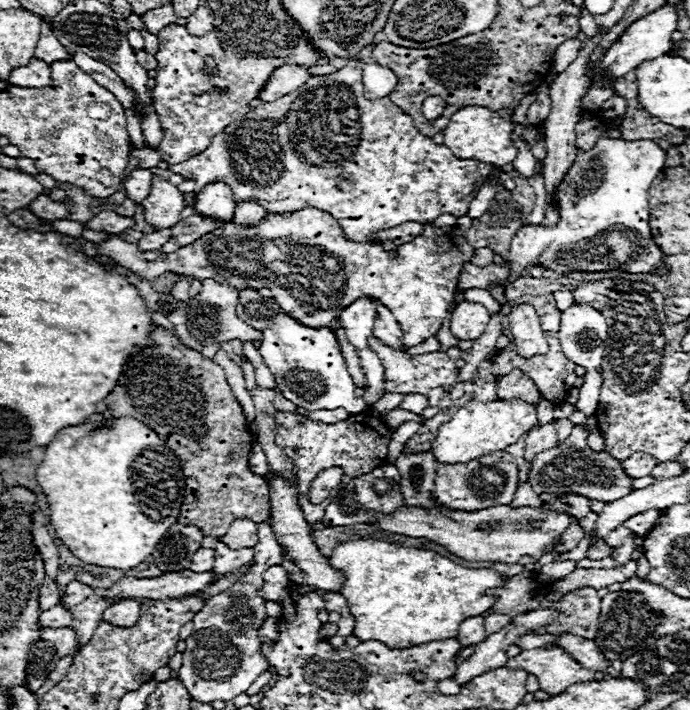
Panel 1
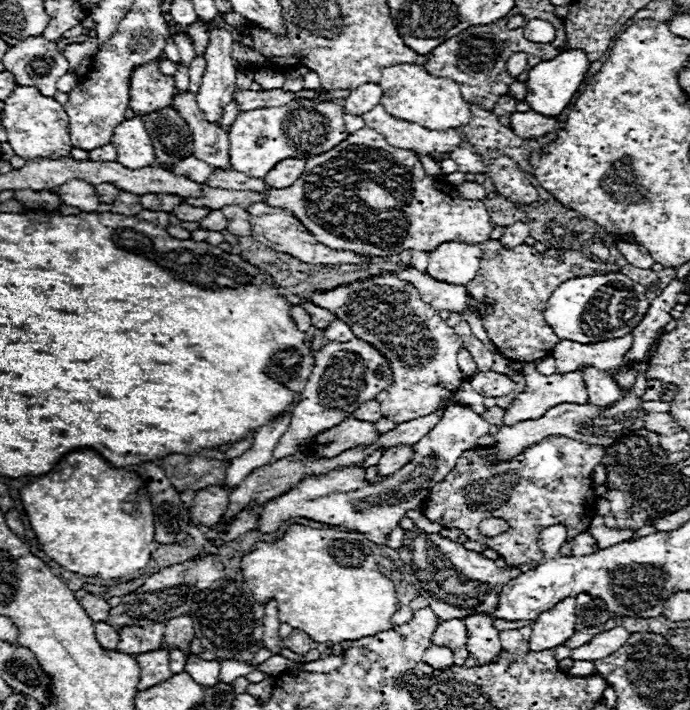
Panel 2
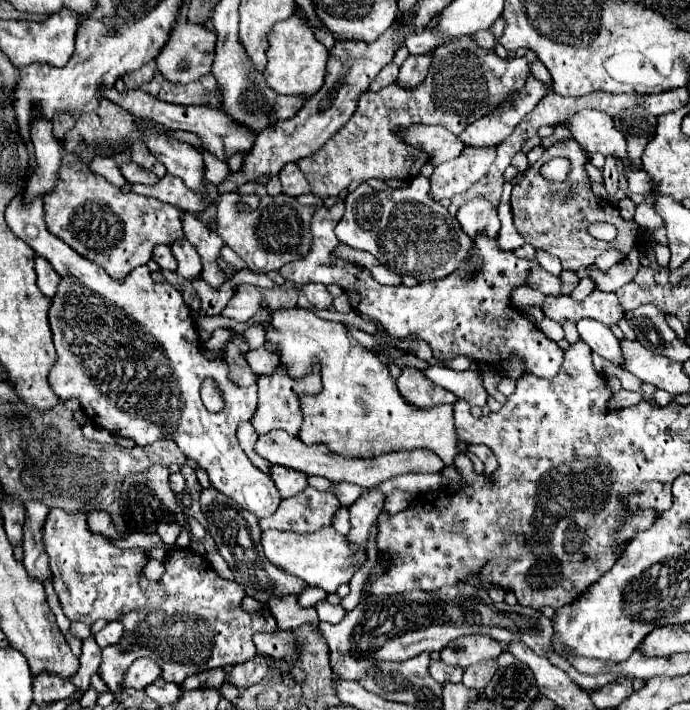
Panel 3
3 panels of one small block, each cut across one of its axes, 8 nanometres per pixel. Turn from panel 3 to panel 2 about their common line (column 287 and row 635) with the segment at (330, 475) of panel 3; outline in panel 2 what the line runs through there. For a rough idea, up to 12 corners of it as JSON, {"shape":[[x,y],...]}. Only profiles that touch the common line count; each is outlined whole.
{"shape":[[460,618],[442,620],[432,644],[466,646],[466,626]]}

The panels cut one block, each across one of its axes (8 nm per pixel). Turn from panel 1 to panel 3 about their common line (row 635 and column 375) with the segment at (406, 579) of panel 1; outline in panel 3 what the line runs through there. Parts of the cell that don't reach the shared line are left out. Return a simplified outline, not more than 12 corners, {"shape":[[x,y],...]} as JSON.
{"shape":[[300,306],[260,322],[302,394],[304,444],[354,458],[458,454],[450,404],[400,396],[344,324]]}

